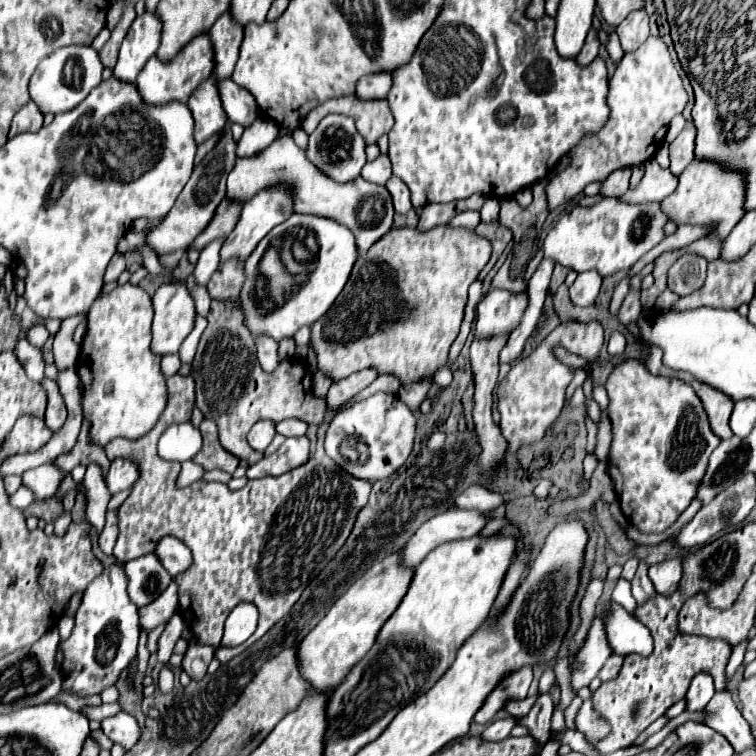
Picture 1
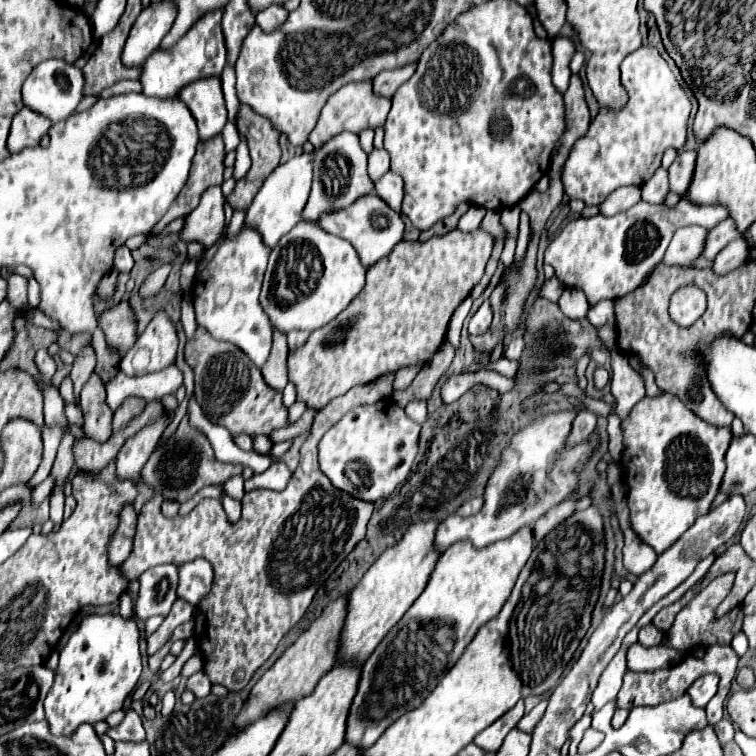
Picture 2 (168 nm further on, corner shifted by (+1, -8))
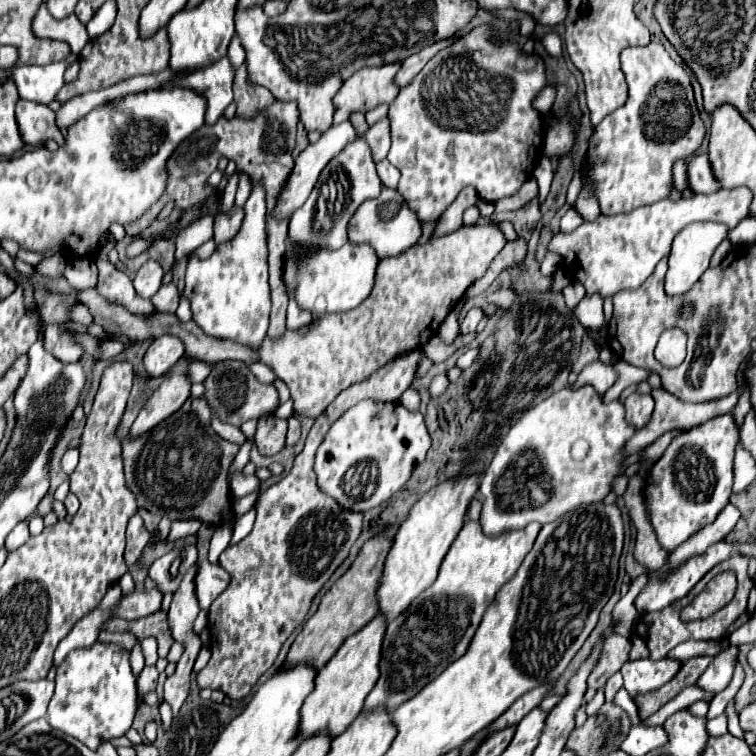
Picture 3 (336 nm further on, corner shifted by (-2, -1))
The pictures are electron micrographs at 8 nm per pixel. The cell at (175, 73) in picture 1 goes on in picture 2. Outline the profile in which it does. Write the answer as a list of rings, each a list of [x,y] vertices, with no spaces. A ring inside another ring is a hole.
[[[222,10],[204,14],[204,20],[200,24],[192,26],[188,30],[188,36],[176,44],[176,48],[170,48],[170,52],[156,50],[148,62],[142,66],[140,84],[142,94],[154,96],[154,98],[178,98],[180,90],[188,86],[190,82],[220,76],[220,72],[226,66],[226,52],[224,52],[224,35],[221,29]]]

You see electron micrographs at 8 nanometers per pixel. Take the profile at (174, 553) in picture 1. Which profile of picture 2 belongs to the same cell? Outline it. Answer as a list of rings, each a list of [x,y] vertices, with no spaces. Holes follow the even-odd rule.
[[[198,558],[194,562],[186,562],[178,572],[177,596],[196,606],[212,587],[212,568],[206,560]]]

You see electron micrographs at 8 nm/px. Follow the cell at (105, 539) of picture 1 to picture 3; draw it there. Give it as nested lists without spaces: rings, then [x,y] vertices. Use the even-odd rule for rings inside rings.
[[[139,515],[131,517],[131,521],[127,525],[127,549],[125,549],[127,565],[133,565],[141,557],[149,539],[151,539],[151,533],[143,527],[143,519]]]

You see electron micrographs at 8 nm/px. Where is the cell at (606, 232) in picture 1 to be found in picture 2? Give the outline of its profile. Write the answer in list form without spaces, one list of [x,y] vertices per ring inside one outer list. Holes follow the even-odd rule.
[[[640,200],[628,212],[618,212],[614,216],[578,216],[570,220],[556,238],[548,244],[544,262],[554,266],[556,278],[566,288],[584,290],[590,304],[598,304],[600,300],[616,300],[638,288],[642,278],[660,264],[672,234],[690,224],[698,224],[704,228],[712,228],[722,222],[728,212],[722,206],[696,206],[688,200],[680,200],[674,208],[664,204],[650,204]]]

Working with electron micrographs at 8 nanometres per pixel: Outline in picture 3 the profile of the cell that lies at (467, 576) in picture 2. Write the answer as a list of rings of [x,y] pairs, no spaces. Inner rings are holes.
[[[467,521],[463,525],[441,563],[435,583],[387,625],[381,677],[367,695],[365,709],[377,705],[385,705],[389,711],[397,709],[467,651],[485,609],[495,599],[501,585],[515,575],[525,555],[531,551],[539,529],[541,525],[531,523],[523,529],[511,529],[511,533],[489,537],[483,533],[479,521]]]

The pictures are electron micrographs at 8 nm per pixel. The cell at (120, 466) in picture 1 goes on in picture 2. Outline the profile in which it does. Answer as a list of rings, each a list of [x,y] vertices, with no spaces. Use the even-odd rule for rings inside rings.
[[[168,412],[168,416],[160,420],[160,424],[152,424],[152,428],[140,430],[132,440],[124,444],[124,450],[116,458],[116,478],[118,480],[140,482],[140,472],[144,464],[148,462],[148,458],[152,456],[154,448],[158,446],[158,440],[170,420],[172,420],[172,412]]]

